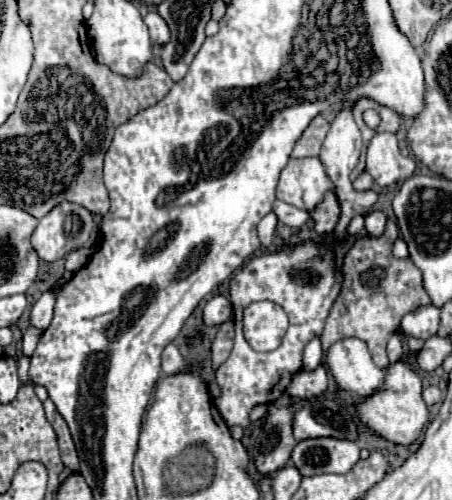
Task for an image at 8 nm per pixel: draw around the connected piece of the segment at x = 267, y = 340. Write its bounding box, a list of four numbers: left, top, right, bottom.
[243,302,287,352]

